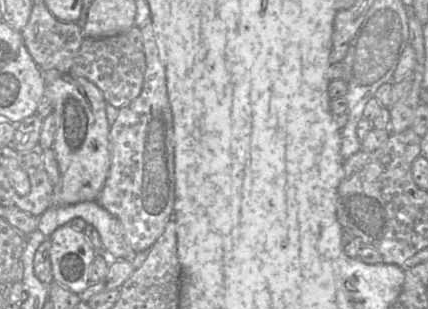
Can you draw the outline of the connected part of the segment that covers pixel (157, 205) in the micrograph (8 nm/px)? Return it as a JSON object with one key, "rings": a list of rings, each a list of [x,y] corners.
{"rings":[[[151,21],[147,22],[144,26],[142,26],[141,33],[143,36],[143,47],[146,58],[146,70],[142,90],[132,102],[121,107],[118,110],[118,115],[115,121],[111,124],[109,132],[109,146],[111,152],[110,169],[106,182],[95,200],[97,201],[97,203],[99,203],[101,207],[103,207],[105,210],[107,210],[119,220],[123,229],[125,240],[135,253],[149,250],[152,245],[157,241],[157,239],[162,235],[167,224],[172,221],[175,203],[174,133],[172,113],[167,93],[166,71],[165,66],[159,57],[159,51]]]}

